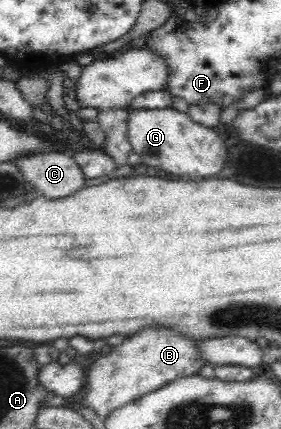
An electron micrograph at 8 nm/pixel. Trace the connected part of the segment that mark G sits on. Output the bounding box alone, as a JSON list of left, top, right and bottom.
[127,109,227,178]

